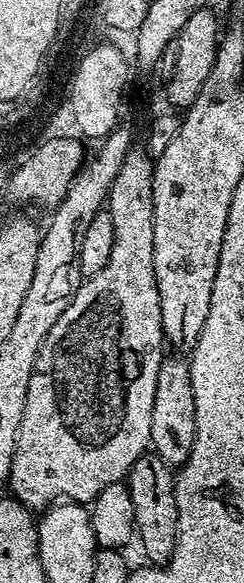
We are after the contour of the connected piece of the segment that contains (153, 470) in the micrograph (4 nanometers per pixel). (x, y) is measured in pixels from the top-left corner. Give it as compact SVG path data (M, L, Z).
M147 453L132 465L128 476L128 486L132 493L134 510L134 529L137 542L142 542L142 551L146 554L145 562L150 565L169 563L176 549L178 536L178 510L174 492L175 472L159 455Z

